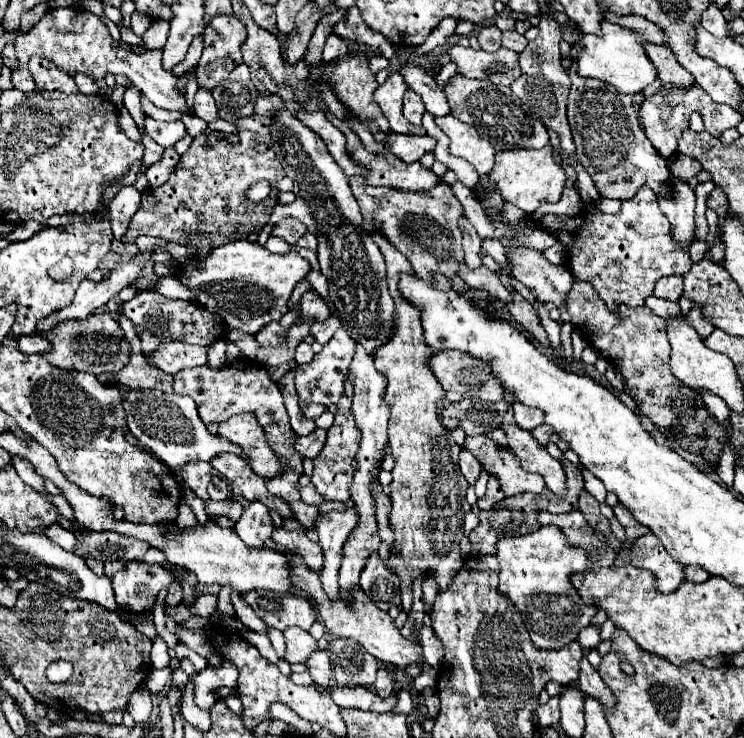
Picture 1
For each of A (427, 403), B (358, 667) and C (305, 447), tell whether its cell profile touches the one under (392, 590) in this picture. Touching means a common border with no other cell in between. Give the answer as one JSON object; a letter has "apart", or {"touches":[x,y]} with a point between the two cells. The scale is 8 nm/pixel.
{"A":{"touches":[399,586]},"B":"apart","C":"apart"}

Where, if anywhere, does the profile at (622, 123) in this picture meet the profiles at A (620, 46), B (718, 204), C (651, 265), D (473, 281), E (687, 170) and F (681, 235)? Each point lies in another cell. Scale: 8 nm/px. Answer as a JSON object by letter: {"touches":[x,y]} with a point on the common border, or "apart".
{"A":{"touches":[603,81]},"B":"apart","C":{"touches":[638,190]},"D":"apart","E":{"touches":[668,168]},"F":{"touches":[672,190]}}

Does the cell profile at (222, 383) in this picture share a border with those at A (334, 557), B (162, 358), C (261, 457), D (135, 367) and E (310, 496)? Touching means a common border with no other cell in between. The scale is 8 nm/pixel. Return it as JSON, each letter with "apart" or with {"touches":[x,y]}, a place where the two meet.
{"A":{"touches":[315,522]},"B":{"touches":[189,368]},"C":{"touches":[266,438]},"D":{"touches":[172,383]},"E":{"touches":[304,501]}}

